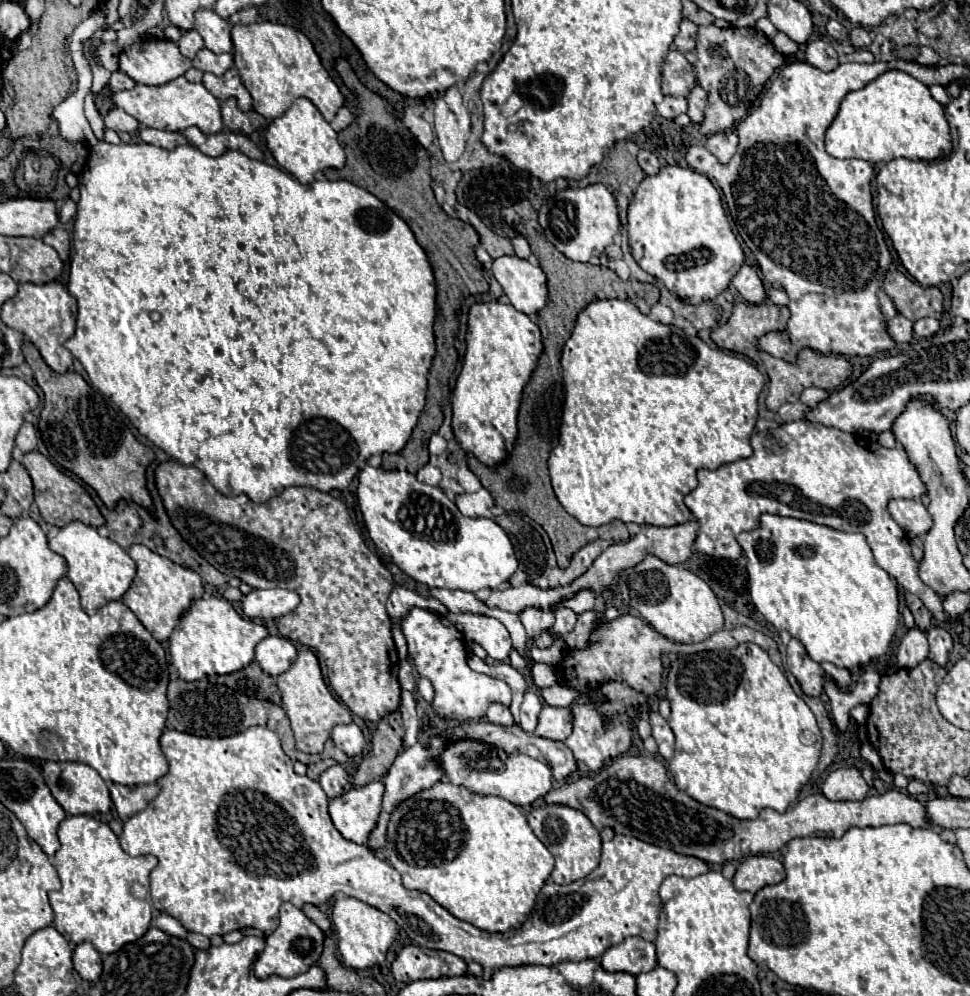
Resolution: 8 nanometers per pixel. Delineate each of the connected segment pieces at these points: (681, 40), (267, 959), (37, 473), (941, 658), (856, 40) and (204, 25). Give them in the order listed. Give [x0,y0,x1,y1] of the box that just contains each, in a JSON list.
[[674,18,698,54],[254,902,324,980],[22,452,104,528],[928,628,952,666],[850,28,872,48],[194,10,232,54]]

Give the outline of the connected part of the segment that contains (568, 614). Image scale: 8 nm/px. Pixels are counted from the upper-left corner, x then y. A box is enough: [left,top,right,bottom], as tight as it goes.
[548,606,576,640]

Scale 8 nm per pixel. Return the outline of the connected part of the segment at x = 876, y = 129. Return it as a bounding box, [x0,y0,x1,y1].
[824,70,952,164]

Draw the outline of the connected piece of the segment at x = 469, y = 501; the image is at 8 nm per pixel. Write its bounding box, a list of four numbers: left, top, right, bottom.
[456,488,494,518]

